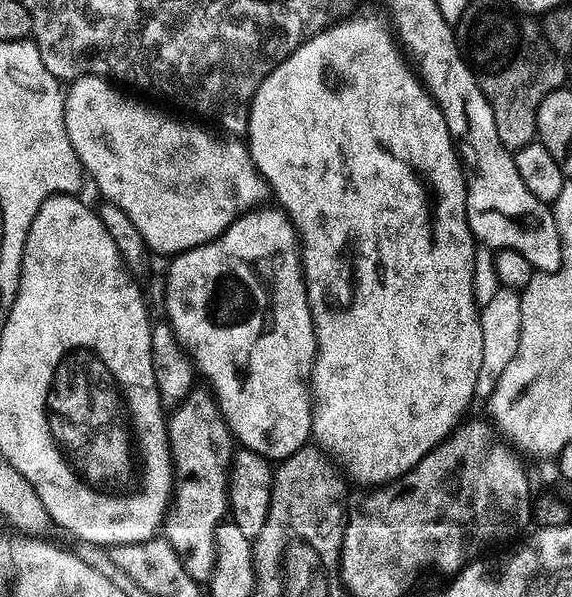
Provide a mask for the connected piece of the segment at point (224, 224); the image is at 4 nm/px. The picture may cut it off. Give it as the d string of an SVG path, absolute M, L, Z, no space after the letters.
M83 75L80 79L74 80L65 91L65 129L69 133L69 141L73 141L73 149L81 161L82 170L86 174L87 172L91 174L91 179L99 186L104 200L117 204L121 209L125 209L125 213L129 213L129 221L133 221L133 225L137 225L137 229L141 229L141 237L147 242L148 248L152 252L160 251L161 254L167 255L166 257L174 257L181 251L188 251L190 247L213 241L244 211L260 206L266 200L263 198L268 198L267 183L255 167L255 162L251 160L251 153L242 138L228 137L223 133L214 135L213 132L206 131L205 128L198 127L195 123L182 123L181 120L174 119L173 116L166 115L163 111L154 111L153 108L146 107L145 104L138 103L137 100L130 99L127 95L122 95L118 89L120 90L110 78L102 75Z

